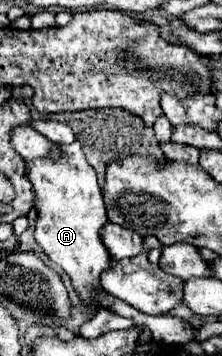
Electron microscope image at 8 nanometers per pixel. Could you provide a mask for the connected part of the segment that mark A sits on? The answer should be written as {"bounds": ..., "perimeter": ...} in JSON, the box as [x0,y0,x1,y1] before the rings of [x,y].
{"bounds":[26,142,110,304],"perimeter":[[[80,142],[58,146],[60,158],[26,162],[26,178],[34,188],[34,208],[38,210],[34,238],[44,254],[72,278],[78,296],[86,304],[92,304],[96,302],[94,288],[100,288],[100,272],[110,264],[108,252],[104,244],[100,244],[100,226],[108,222],[106,208],[96,172],[86,162]]]}

